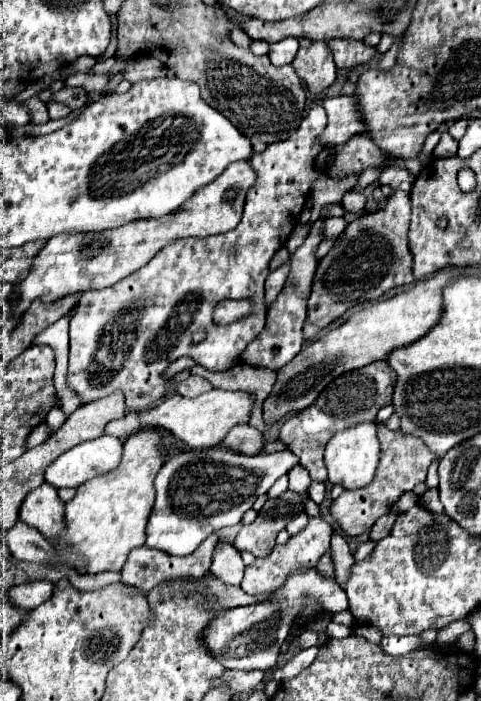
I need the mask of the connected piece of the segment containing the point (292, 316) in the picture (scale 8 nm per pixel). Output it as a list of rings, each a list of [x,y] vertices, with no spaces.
[[[318,219],[310,227],[310,233],[304,239],[304,243],[294,251],[288,283],[284,285],[284,289],[280,291],[280,295],[276,297],[276,301],[268,309],[268,319],[266,319],[264,331],[241,354],[241,362],[252,365],[252,367],[266,367],[266,369],[274,369],[276,371],[276,369],[284,367],[286,363],[290,363],[292,357],[300,351],[300,347],[304,343],[302,325],[306,321],[306,299],[310,295],[312,279],[314,279],[316,265],[318,265],[316,249],[318,249],[318,245],[322,241],[322,231],[324,231],[324,219]]]

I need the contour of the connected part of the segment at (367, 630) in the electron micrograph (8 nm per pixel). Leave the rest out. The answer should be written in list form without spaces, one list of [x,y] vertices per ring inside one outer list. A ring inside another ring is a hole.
[[[362,625],[362,627],[354,627],[352,629],[352,633],[356,633],[356,635],[360,635],[360,637],[364,637],[366,641],[372,641],[372,643],[380,643],[382,641],[382,635],[380,635],[380,631],[376,629],[376,627],[366,627],[366,625]]]

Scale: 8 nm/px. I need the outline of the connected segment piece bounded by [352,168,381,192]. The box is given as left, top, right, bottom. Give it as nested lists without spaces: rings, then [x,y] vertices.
[[[368,168],[364,170],[361,175],[358,183],[352,191],[362,192],[368,185],[374,183],[378,180],[381,170],[379,168]]]

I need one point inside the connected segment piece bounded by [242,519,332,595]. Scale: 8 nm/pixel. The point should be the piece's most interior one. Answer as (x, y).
(300, 553)

